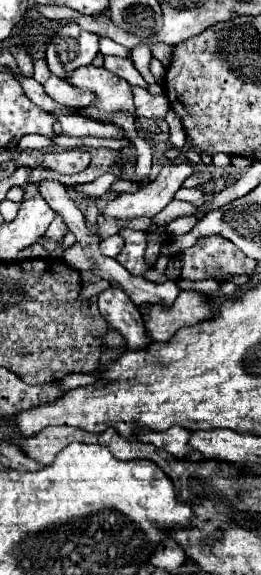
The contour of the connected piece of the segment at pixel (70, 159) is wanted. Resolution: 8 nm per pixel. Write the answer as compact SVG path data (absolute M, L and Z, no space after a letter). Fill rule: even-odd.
M72 149L60 151L60 153L44 153L42 157L38 157L36 165L64 173L64 175L72 175L72 173L84 171L90 165L90 161L92 157L88 151Z

